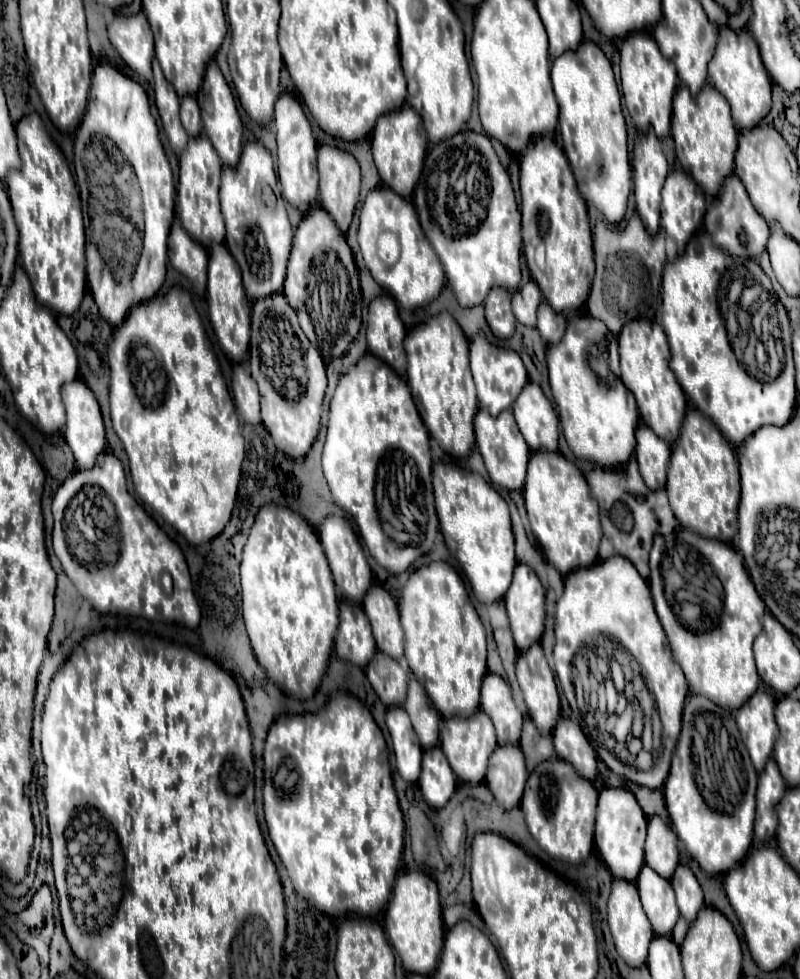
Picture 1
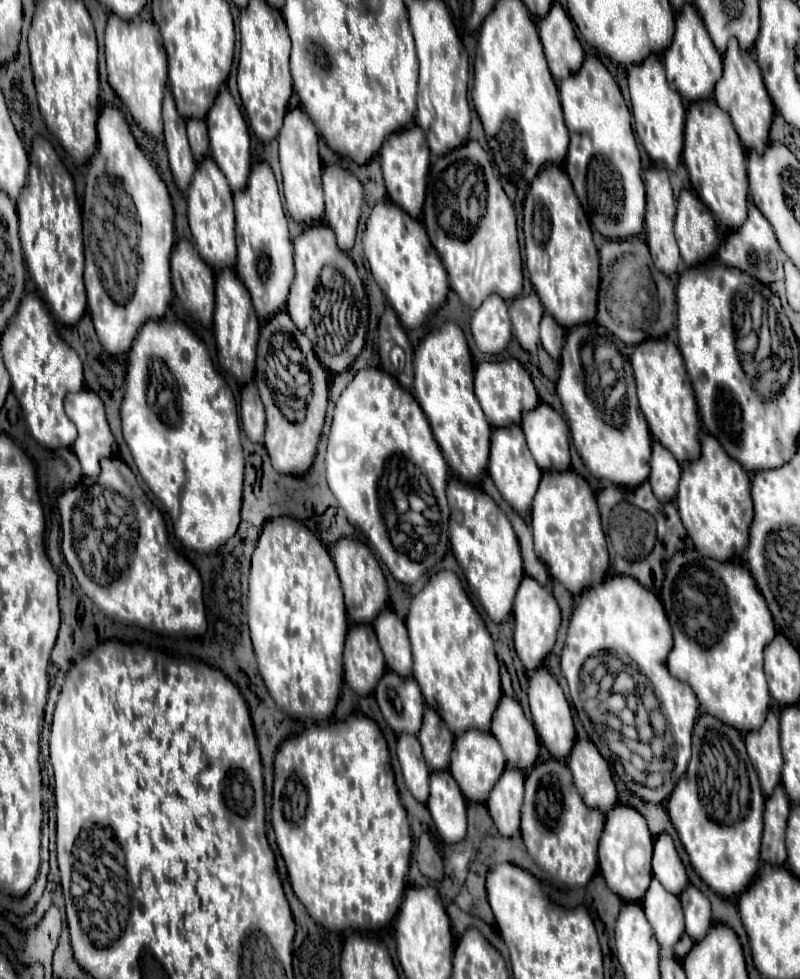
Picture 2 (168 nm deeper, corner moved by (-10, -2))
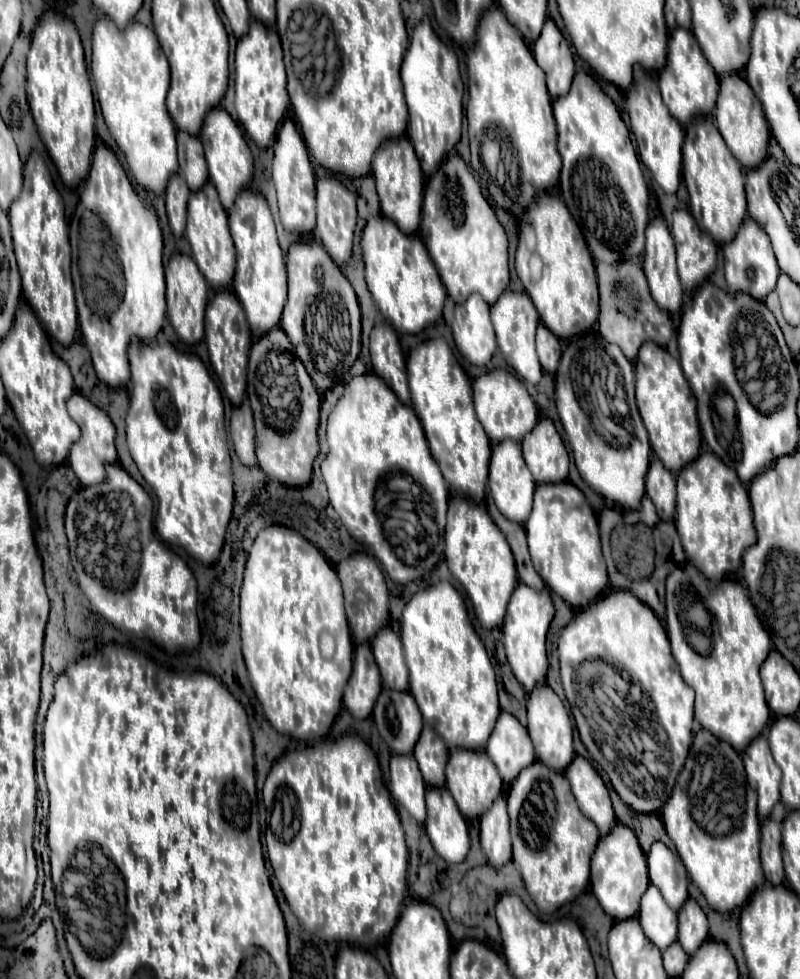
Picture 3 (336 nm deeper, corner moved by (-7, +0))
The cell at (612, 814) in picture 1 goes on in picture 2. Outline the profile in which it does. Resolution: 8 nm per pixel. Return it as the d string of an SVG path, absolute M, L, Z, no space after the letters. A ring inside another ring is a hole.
M615 805L615 811L607 815L607 823L599 841L599 869L609 889L621 895L623 901L641 901L653 877L651 855L653 855L653 835L647 827L645 817L629 805Z

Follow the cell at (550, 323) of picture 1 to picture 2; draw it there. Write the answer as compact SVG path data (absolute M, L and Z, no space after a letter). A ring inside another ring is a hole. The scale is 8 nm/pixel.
M543 315L543 321L541 321L541 345L547 349L547 353L553 359L559 359L563 341L565 341L565 327L555 323L555 319L551 319L551 315Z

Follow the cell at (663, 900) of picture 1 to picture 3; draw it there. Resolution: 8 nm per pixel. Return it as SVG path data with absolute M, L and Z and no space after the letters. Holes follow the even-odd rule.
M650 885L642 895L642 907L638 913L638 921L646 933L646 937L664 951L676 941L676 913L666 905L660 891Z

